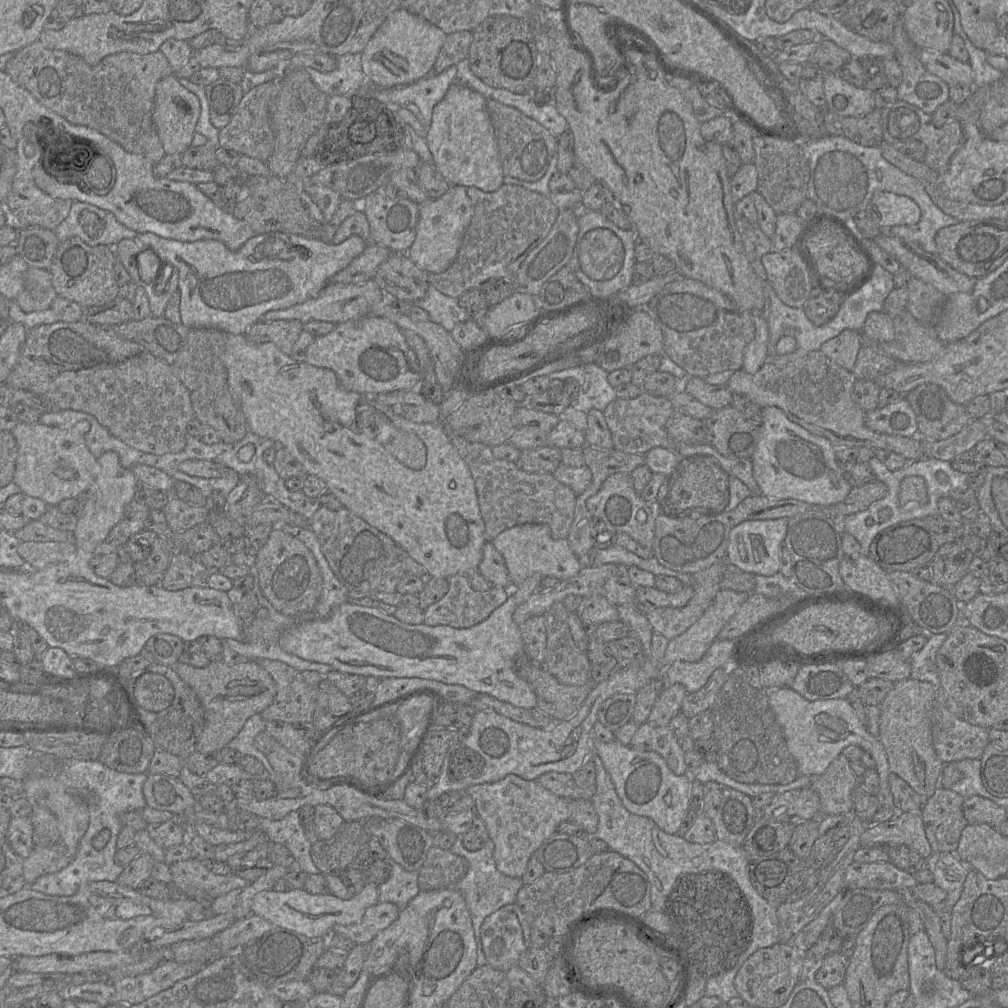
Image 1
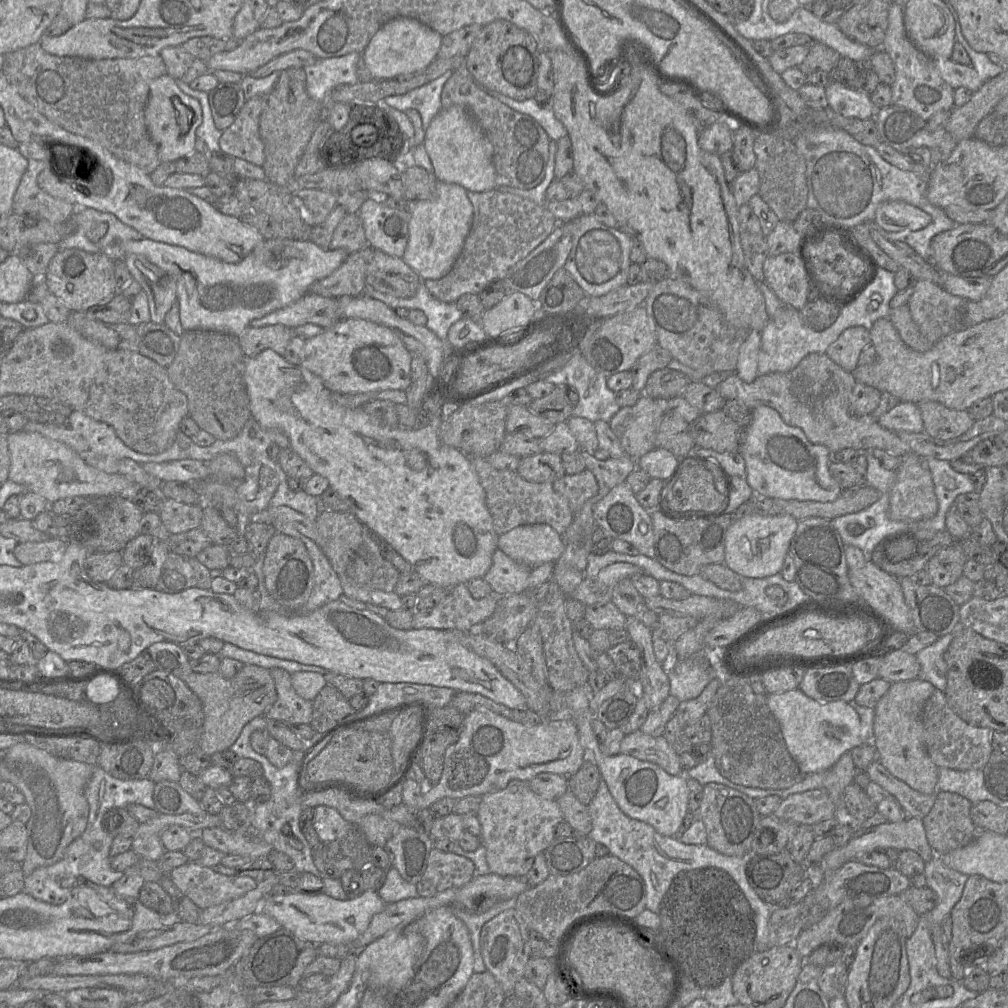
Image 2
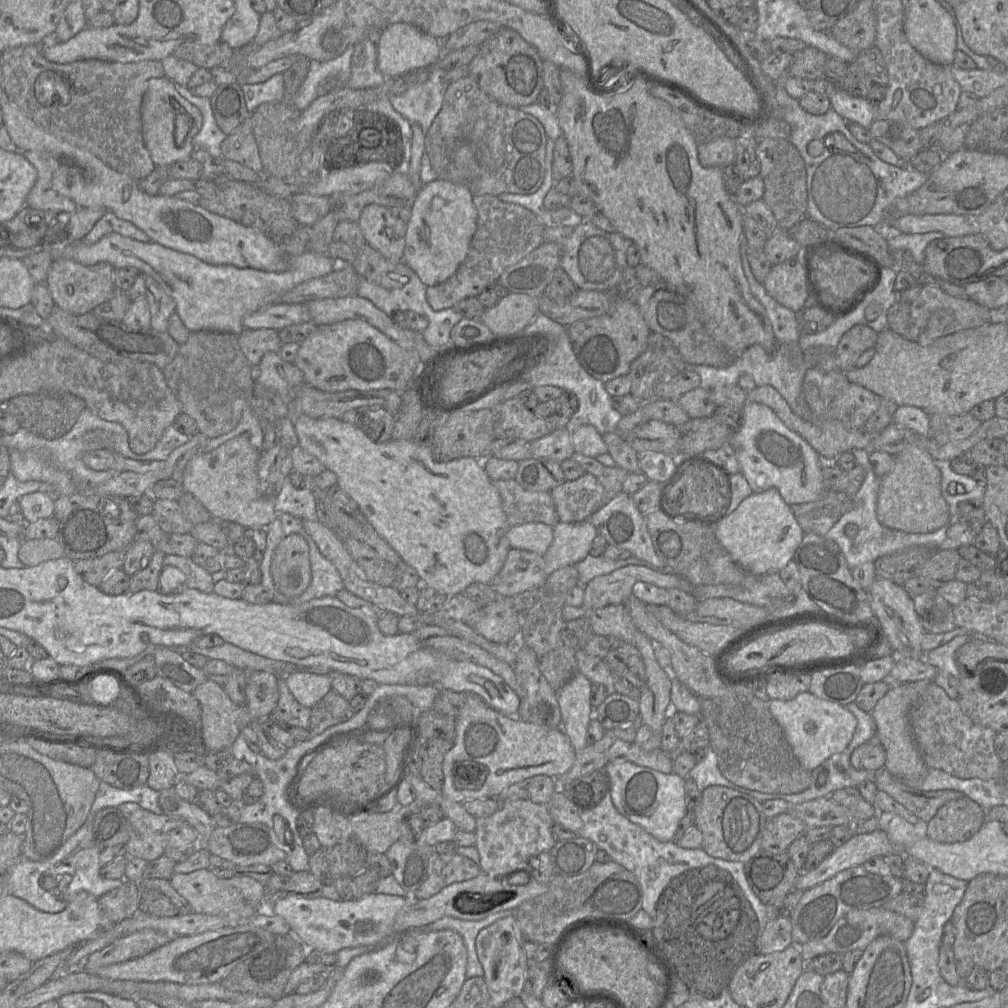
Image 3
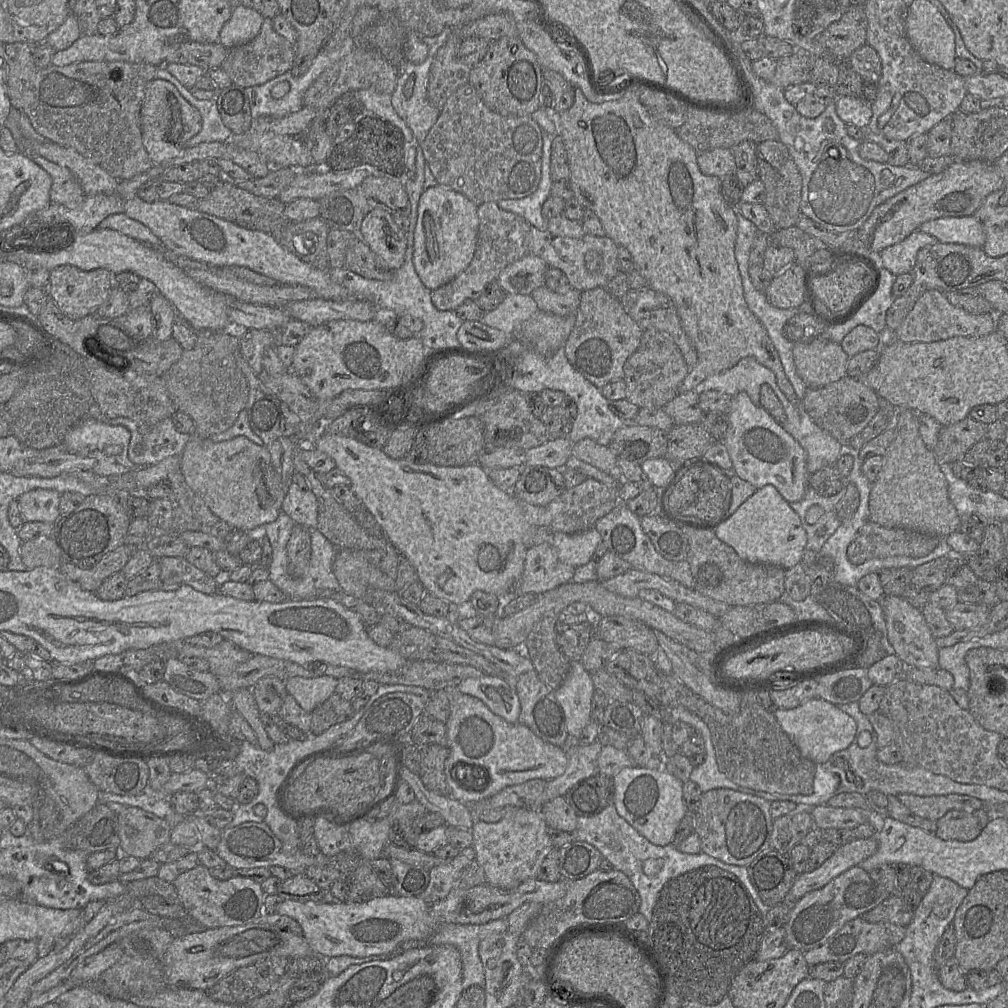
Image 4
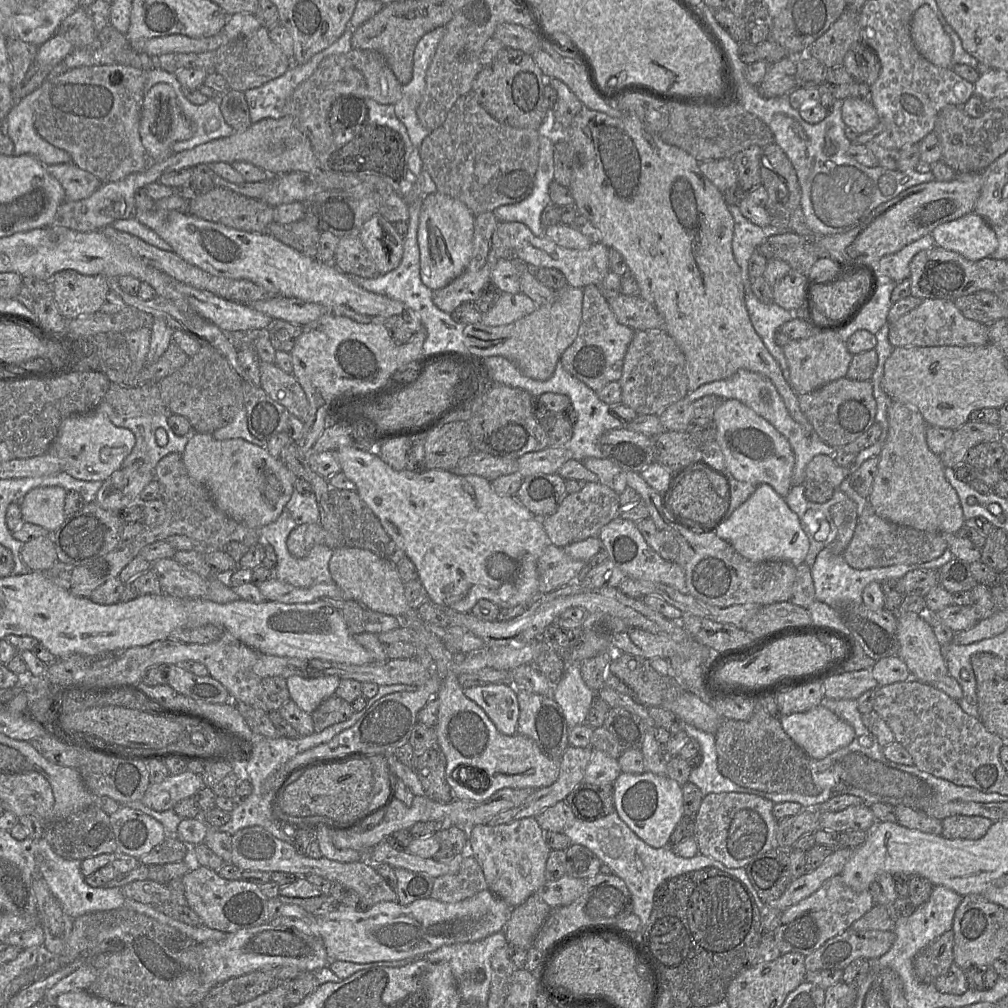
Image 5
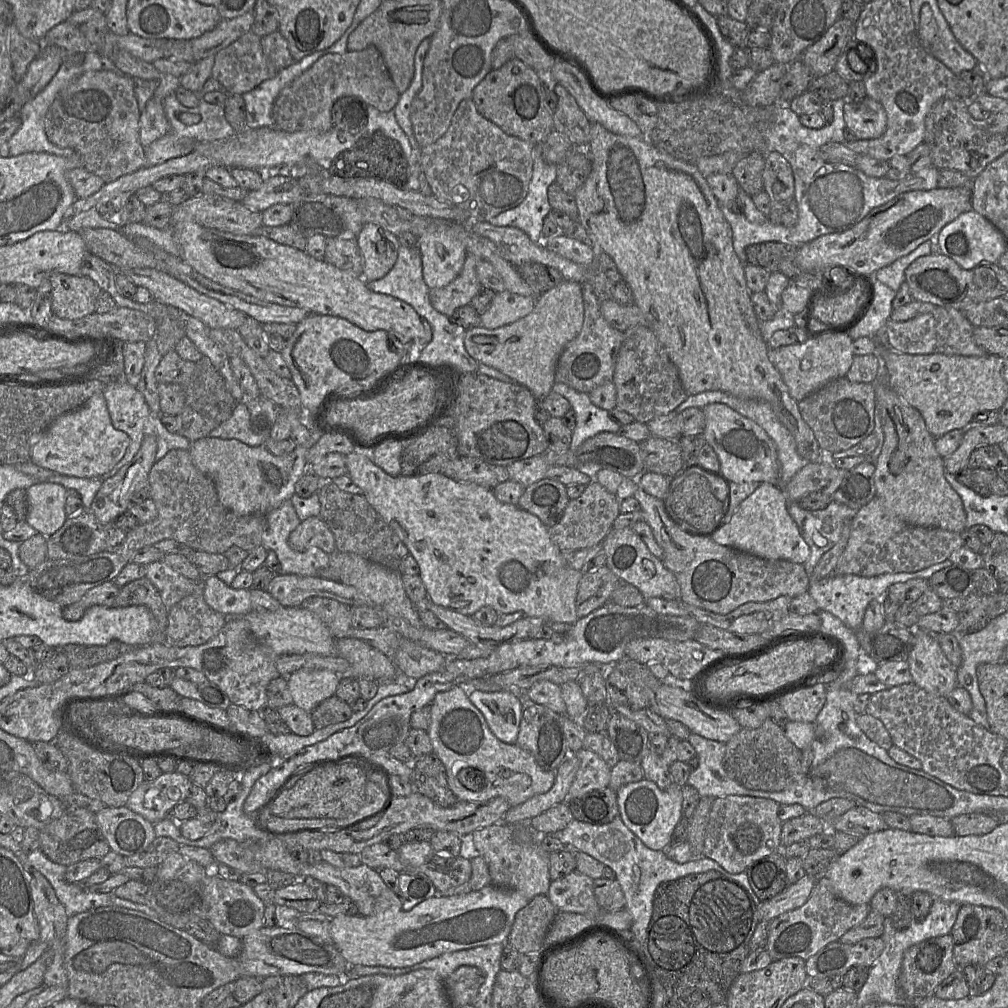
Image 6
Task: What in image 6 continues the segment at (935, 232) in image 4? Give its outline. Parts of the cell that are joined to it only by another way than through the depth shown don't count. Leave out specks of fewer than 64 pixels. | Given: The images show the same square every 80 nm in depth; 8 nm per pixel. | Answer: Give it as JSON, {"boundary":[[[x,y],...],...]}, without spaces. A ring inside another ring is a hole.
{"boundary":[[[973,209],[963,212],[954,221],[944,226],[938,233],[938,244],[942,254],[952,258],[966,270],[974,269],[982,261],[998,263],[1007,250],[1004,235],[989,220]]]}

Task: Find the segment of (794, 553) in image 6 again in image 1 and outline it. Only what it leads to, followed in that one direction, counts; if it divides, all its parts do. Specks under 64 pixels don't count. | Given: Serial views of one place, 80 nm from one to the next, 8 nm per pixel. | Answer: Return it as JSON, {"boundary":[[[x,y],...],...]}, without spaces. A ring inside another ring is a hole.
{"boundary":[[[788,519],[747,520],[738,524],[729,534],[726,560],[754,575],[772,576],[780,572],[780,553],[787,534]]]}

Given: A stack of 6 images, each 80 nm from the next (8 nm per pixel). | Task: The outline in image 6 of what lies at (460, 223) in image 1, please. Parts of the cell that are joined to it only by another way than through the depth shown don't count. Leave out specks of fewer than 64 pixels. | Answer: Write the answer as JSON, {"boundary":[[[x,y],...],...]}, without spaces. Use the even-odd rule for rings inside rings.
{"boundary":[[[452,225],[421,235],[418,249],[423,279],[430,289],[450,284],[462,271],[468,255],[462,242],[455,237]]]}

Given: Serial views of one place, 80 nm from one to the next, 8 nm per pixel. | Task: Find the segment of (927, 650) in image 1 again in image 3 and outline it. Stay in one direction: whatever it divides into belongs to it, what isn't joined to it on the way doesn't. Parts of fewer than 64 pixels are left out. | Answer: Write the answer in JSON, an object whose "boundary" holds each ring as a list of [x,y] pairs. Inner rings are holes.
{"boundary":[[[968,635],[957,636],[948,643],[923,654],[923,660],[937,669],[937,675],[932,682],[941,687],[953,700],[958,698],[960,685],[955,653],[970,638]]]}

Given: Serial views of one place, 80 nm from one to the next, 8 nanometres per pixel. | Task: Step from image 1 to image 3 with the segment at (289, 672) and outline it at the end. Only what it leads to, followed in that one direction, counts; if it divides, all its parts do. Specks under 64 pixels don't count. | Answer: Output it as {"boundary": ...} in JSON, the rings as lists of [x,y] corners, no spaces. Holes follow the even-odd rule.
{"boundary":[[[278,676],[278,689],[279,689],[279,700],[278,704],[273,710],[273,712],[268,717],[275,717],[277,720],[286,723],[290,726],[298,726],[301,728],[309,729],[311,709],[301,705],[293,696],[289,690],[285,676]]]}

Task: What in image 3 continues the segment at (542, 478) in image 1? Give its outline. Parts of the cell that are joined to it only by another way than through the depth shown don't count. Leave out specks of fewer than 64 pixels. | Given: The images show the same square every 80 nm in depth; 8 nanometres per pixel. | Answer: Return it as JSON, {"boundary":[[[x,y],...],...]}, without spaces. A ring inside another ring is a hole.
{"boundary":[[[515,479],[496,480],[493,484],[500,494],[502,508],[510,527],[535,522],[544,523],[553,528],[560,522],[550,492],[526,490]]]}

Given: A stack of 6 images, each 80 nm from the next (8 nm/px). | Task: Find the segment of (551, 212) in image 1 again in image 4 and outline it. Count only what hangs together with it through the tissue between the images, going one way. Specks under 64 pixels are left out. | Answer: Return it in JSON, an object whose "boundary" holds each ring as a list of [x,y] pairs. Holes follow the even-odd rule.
{"boundary":[[[496,202],[479,205],[477,214],[479,218],[478,237],[470,264],[453,280],[431,291],[431,301],[438,310],[454,311],[466,299],[477,300],[484,288],[496,281],[505,267],[527,254],[530,229],[533,226],[525,218],[502,210]]]}

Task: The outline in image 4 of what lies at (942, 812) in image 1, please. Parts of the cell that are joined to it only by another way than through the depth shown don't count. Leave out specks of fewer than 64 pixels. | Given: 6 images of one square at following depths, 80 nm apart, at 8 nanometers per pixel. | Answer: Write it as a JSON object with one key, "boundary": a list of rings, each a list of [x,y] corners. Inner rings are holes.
{"boundary":[[[951,810],[936,821],[935,835],[943,840],[968,842],[976,839],[991,819],[985,810]]]}

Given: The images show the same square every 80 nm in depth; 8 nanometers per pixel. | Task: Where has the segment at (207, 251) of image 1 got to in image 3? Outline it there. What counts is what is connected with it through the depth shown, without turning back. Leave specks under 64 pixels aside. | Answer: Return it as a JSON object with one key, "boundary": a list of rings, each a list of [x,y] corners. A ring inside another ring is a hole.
{"boundary":[[[116,232],[103,236],[92,245],[81,240],[67,245],[64,250],[51,250],[52,261],[65,258],[83,265],[108,263],[113,268],[135,269],[139,274],[155,279],[176,302],[176,312],[191,332],[218,331],[240,335],[243,319],[267,305],[277,303],[285,292],[297,285],[334,271],[339,263],[329,255],[306,252],[288,257],[287,268],[282,272],[267,272],[231,265],[211,265],[199,258],[178,252],[155,242],[142,242]]]}

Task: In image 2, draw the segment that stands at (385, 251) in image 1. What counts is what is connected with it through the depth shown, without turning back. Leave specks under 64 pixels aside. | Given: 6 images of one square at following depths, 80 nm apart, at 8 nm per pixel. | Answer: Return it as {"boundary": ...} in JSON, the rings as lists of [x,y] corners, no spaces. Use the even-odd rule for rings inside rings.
{"boundary":[[[367,246],[349,254],[343,264],[329,276],[315,282],[309,293],[323,297],[340,298],[344,296],[360,296],[366,290],[366,269],[374,250]]]}

